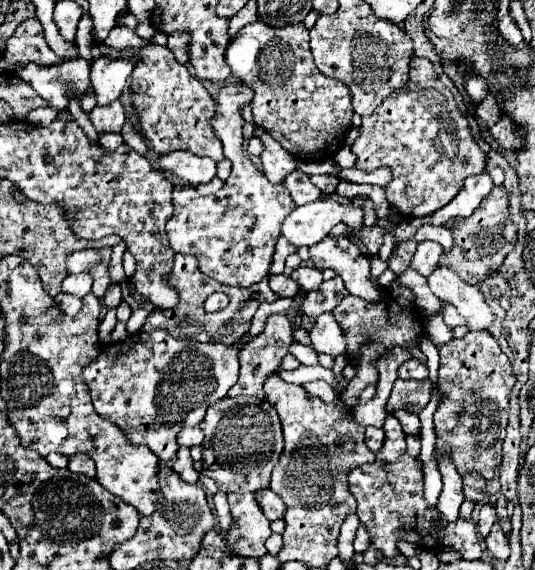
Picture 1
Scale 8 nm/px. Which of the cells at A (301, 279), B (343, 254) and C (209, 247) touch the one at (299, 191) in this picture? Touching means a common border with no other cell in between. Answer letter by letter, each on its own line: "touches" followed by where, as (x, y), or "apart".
A: apart
B: apart
C: touches (289, 194)

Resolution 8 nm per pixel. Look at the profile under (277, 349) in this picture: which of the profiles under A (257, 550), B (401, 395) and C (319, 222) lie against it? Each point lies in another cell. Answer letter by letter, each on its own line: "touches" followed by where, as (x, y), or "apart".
A: touches (246, 396)
B: apart
C: apart

